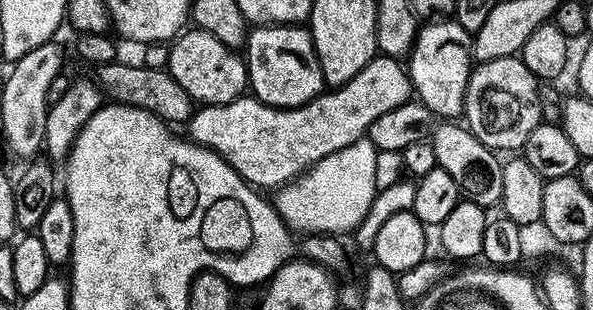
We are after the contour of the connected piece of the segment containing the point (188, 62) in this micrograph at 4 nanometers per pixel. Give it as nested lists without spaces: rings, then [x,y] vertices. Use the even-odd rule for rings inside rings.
[[[191,29],[191,33],[183,32],[170,45],[170,58],[166,69],[172,79],[176,79],[176,83],[180,83],[180,87],[188,91],[191,101],[202,105],[227,105],[229,101],[243,96],[248,89],[243,54],[220,43],[220,39],[216,39],[216,35],[209,33],[207,29]]]

